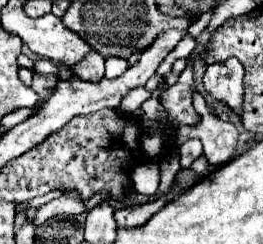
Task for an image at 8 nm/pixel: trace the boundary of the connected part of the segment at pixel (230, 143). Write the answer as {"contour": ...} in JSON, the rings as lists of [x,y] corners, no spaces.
{"contour":[[[196,91],[193,95],[193,106],[201,116],[198,127],[178,127],[174,145],[180,145],[192,137],[198,137],[204,145],[204,155],[208,163],[228,163],[234,155],[238,143],[238,129],[214,116],[208,109],[203,96]]]}

